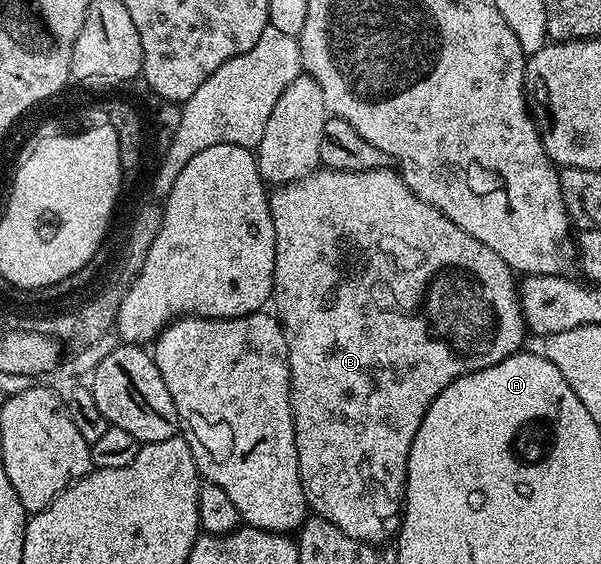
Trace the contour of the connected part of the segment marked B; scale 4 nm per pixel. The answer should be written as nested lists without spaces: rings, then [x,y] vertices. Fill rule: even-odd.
[[[322,166],[307,176],[293,180],[291,184],[279,184],[269,193],[270,213],[276,230],[276,266],[274,267],[273,307],[288,342],[290,363],[290,401],[296,430],[296,454],[309,511],[332,522],[348,538],[362,540],[375,546],[385,545],[386,539],[397,533],[406,499],[406,463],[416,430],[432,406],[432,402],[456,378],[496,366],[523,347],[522,339],[528,336],[526,319],[522,317],[520,284],[514,269],[496,254],[488,250],[484,242],[472,238],[456,222],[428,202],[416,198],[393,167],[345,172]]]

